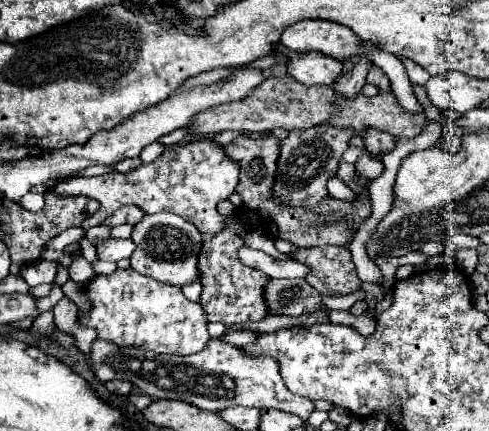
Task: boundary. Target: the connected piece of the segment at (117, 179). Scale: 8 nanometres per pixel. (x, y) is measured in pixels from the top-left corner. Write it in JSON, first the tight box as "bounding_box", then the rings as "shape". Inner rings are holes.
{"bounding_box":[53,139,239,235],"shape":[[[203,139],[187,145],[167,147],[155,161],[139,165],[129,175],[107,173],[99,177],[75,177],[67,183],[59,183],[53,191],[63,195],[87,195],[101,203],[101,209],[93,213],[93,217],[83,221],[83,229],[103,223],[123,205],[137,205],[139,209],[143,209],[143,213],[175,213],[191,221],[203,235],[213,235],[225,229],[225,225],[219,225],[223,223],[223,217],[217,213],[217,203],[233,193],[237,181],[239,165],[223,153],[221,145],[213,143],[211,139]],[[213,221],[217,221],[217,225]]]}

